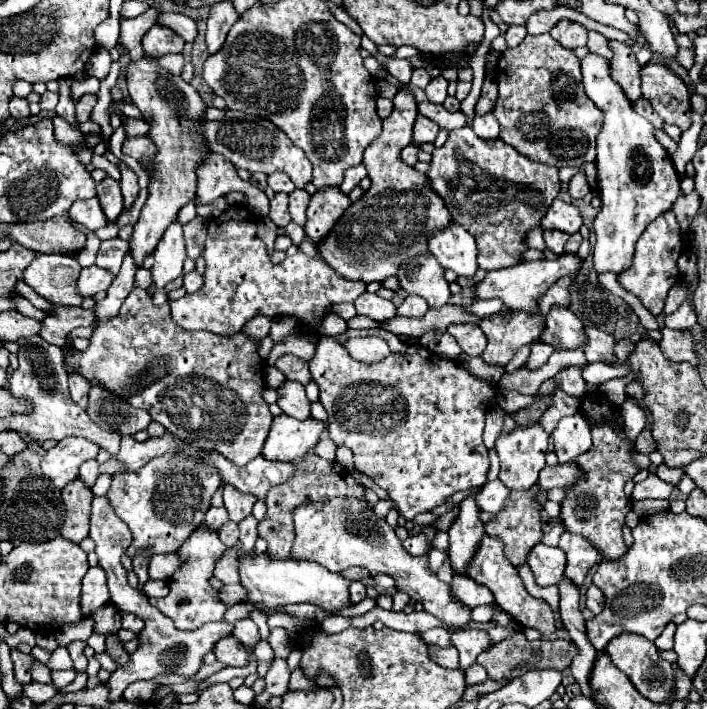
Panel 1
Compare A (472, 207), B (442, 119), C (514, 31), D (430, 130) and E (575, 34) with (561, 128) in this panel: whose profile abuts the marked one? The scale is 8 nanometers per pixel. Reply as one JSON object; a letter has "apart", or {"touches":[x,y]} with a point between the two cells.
{"A":{"touches":[525,154]},"B":"apart","C":{"touches":[519,42]},"D":"apart","E":{"touches":[559,42]}}

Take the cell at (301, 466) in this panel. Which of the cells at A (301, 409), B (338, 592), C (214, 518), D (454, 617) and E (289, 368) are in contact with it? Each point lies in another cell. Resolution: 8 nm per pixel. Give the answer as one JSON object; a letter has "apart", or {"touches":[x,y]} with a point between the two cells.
{"A":"apart","B":{"touches":[277,557]},"C":"apart","D":{"touches":[315,502]},"E":"apart"}

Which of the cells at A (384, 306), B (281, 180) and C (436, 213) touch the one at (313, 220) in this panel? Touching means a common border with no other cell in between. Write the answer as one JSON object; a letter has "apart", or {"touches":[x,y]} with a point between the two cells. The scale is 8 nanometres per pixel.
{"A":"apart","B":"apart","C":{"touches":[334,225]}}

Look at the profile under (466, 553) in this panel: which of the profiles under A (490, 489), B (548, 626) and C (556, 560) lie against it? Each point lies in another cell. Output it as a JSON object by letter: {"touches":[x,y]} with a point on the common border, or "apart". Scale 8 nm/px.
{"A":{"touches":[476,504]},"B":{"touches":[474,555]},"C":"apart"}

